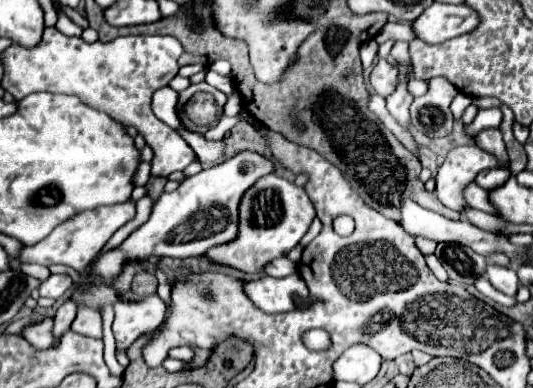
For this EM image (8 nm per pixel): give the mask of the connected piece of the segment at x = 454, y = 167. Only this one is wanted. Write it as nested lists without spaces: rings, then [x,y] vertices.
[[[475,144],[455,146],[447,154],[443,166],[435,176],[435,194],[447,208],[453,208],[463,214],[463,210],[467,208],[467,202],[463,198],[463,190],[467,188],[467,184],[471,184],[481,170],[499,166],[501,162],[493,154],[477,148]]]

